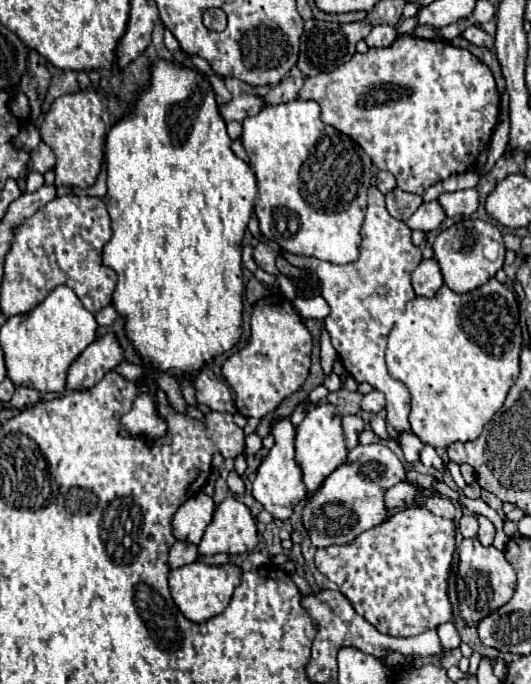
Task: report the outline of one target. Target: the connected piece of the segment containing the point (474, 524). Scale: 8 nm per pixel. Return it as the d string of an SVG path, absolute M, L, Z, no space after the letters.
M462 515L458 529L462 533L462 537L474 537L478 533L478 519L476 515Z

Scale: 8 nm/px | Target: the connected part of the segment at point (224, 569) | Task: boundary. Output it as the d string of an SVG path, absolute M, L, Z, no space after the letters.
M194 561L190 565L172 569L168 575L168 585L170 585L172 599L182 611L182 615L194 623L204 623L228 607L234 589L240 585L240 577L242 577L242 569L234 563L206 565L206 563Z

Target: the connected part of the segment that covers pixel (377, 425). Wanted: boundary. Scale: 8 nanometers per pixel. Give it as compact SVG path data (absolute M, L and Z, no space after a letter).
M375 415L372 420L370 421L370 425L372 430L381 438L388 441L388 439L394 439L398 445L400 445L400 441L398 441L398 437L390 437L387 433L386 429L386 421L380 418L379 416Z

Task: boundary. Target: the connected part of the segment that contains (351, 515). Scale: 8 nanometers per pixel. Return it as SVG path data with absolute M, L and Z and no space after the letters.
M358 445L348 451L346 461L334 469L320 489L316 489L302 509L302 525L314 547L348 545L360 533L382 525L388 519L388 507L384 505L384 493L406 477L400 459L384 445Z

